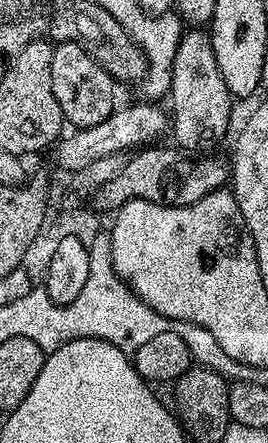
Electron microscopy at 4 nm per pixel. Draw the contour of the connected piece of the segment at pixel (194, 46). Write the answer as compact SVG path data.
M189 28L182 33L179 48L175 52L171 88L167 98L168 101L173 101L172 141L185 152L216 151L213 149L220 144L221 137L229 130L229 117L233 114L235 99L230 94L227 84L223 84L219 64L215 64L211 40L204 29Z

